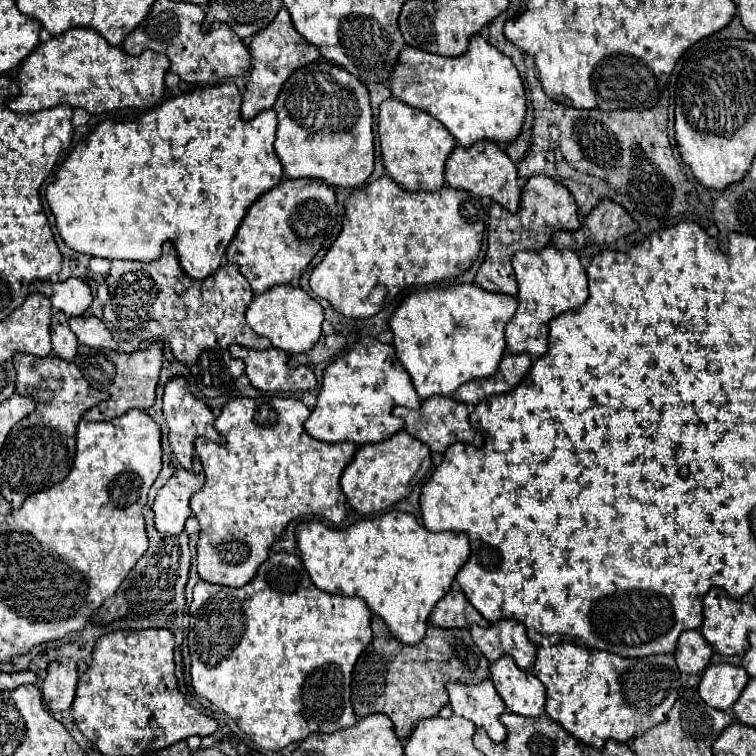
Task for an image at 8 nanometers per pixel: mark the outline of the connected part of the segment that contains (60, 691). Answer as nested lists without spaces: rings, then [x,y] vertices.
[[[71,659],[51,661],[47,667],[47,677],[41,685],[45,707],[53,713],[65,711],[75,699],[77,685],[77,665]]]

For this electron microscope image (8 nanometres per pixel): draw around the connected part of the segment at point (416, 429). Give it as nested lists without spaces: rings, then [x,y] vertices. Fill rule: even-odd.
[[[429,397],[425,401],[421,401],[421,407],[417,411],[407,411],[407,415],[403,417],[405,421],[405,431],[409,435],[413,435],[415,439],[423,441],[425,445],[429,445],[431,451],[443,453],[449,445],[461,441],[461,443],[473,443],[475,439],[475,431],[469,425],[469,409],[465,403],[457,403],[451,397]]]

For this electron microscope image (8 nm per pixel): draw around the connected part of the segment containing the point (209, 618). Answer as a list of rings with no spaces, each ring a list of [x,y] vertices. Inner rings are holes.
[[[273,553],[257,571],[257,575],[253,577],[251,583],[229,591],[227,589],[227,597],[223,597],[223,587],[225,585],[213,585],[209,581],[199,579],[197,585],[193,587],[193,603],[189,607],[189,655],[191,655],[191,683],[193,689],[209,699],[213,705],[217,705],[219,709],[223,709],[237,725],[243,733],[247,733],[259,747],[261,745],[289,745],[293,741],[303,741],[305,737],[309,737],[315,731],[323,731],[323,733],[335,733],[339,729],[351,727],[355,725],[357,717],[353,715],[353,707],[351,707],[351,671],[353,665],[357,661],[357,657],[361,655],[361,651],[371,643],[371,611],[365,605],[365,601],[361,601],[361,597],[347,597],[347,595],[329,595],[321,589],[317,589],[307,571],[301,567],[301,559],[297,555],[291,553]]]

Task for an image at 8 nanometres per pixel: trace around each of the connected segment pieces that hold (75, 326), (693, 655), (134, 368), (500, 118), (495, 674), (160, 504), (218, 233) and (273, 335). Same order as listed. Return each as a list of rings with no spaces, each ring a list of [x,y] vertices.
[[[79,315],[69,319],[71,331],[77,335],[81,345],[89,345],[95,349],[115,349],[117,343],[111,337],[109,329],[95,315]]]
[[[699,629],[681,633],[675,649],[675,661],[679,671],[685,671],[689,675],[695,675],[695,673],[701,675],[709,665],[711,655],[713,655],[713,647],[705,641]]]
[[[153,341],[147,349],[135,351],[135,353],[117,353],[117,351],[109,351],[109,361],[113,361],[113,381],[119,381],[123,385],[113,385],[113,393],[107,399],[109,407],[105,409],[93,409],[87,415],[83,415],[85,421],[89,421],[89,417],[93,417],[95,421],[103,421],[103,419],[111,419],[111,417],[119,417],[129,409],[149,409],[155,403],[155,387],[159,381],[159,371],[161,371],[161,359],[163,359],[163,343],[161,341]]]
[[[479,33],[459,57],[443,57],[403,45],[387,81],[391,95],[433,115],[463,147],[489,139],[509,143],[519,135],[525,117],[525,89],[513,61],[487,43]]]
[[[503,655],[491,665],[491,681],[511,713],[539,717],[545,707],[545,685],[531,673],[515,665],[513,657]]]
[[[177,469],[171,479],[163,485],[163,489],[157,493],[155,503],[153,503],[153,513],[155,513],[155,527],[161,533],[171,533],[177,535],[183,531],[183,525],[187,517],[191,515],[189,509],[189,499],[195,491],[199,491],[205,483],[205,473],[195,473],[195,471],[185,471]]]
[[[219,83],[219,85],[203,85],[197,87],[195,91],[187,93],[187,95],[179,95],[173,99],[167,99],[165,103],[161,103],[155,111],[153,111],[153,121],[115,121],[115,119],[107,119],[103,123],[99,123],[95,127],[95,131],[85,140],[79,143],[72,153],[68,156],[71,161],[63,161],[63,165],[59,167],[55,181],[47,185],[47,201],[49,207],[53,209],[53,215],[57,219],[57,229],[63,237],[63,241],[67,243],[67,247],[71,247],[73,251],[91,255],[91,257],[105,257],[105,259],[133,259],[133,261],[155,261],[161,255],[161,245],[165,241],[171,241],[177,249],[181,267],[187,267],[185,273],[193,279],[205,279],[209,275],[213,275],[217,271],[217,267],[223,261],[225,249],[231,243],[245,211],[249,209],[249,205],[265,191],[269,191],[271,187],[275,187],[281,177],[283,177],[283,169],[281,163],[273,151],[273,141],[275,141],[275,127],[277,127],[277,117],[275,111],[261,111],[257,117],[253,117],[251,121],[243,121],[239,117],[239,89],[235,87],[235,83]]]
[[[277,285],[273,289],[267,289],[265,293],[257,295],[251,305],[247,307],[247,323],[249,327],[271,341],[273,347],[293,353],[305,353],[309,351],[317,339],[321,337],[321,323],[323,323],[323,307],[317,299],[309,297],[301,287],[295,285]]]

